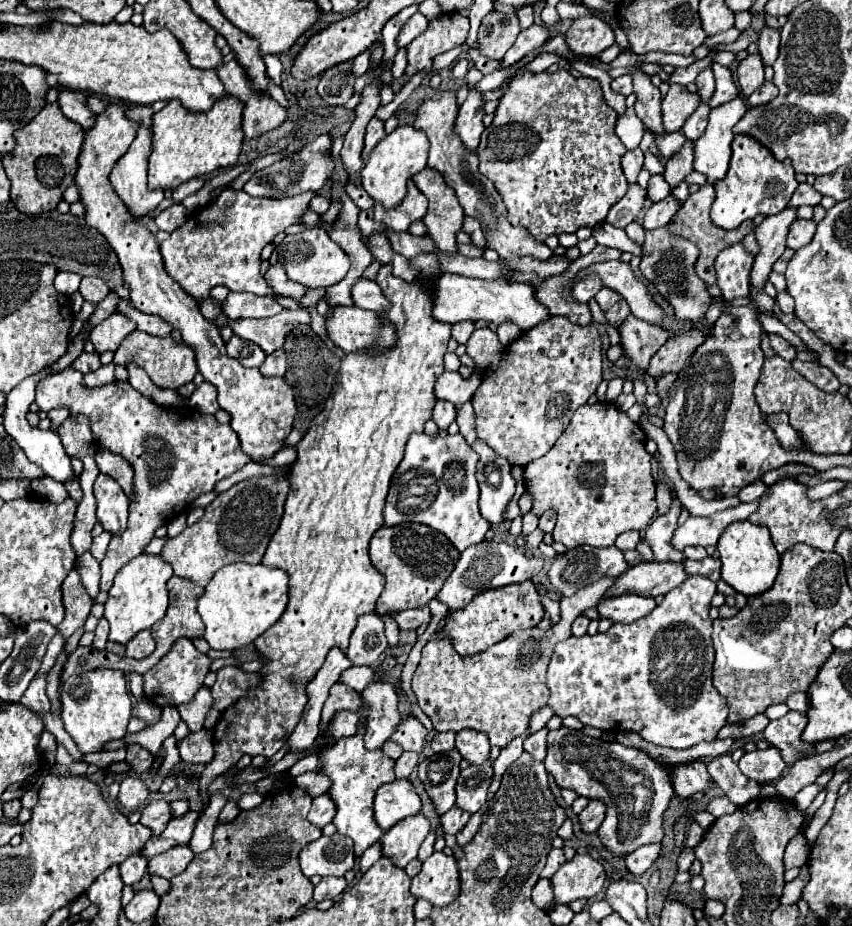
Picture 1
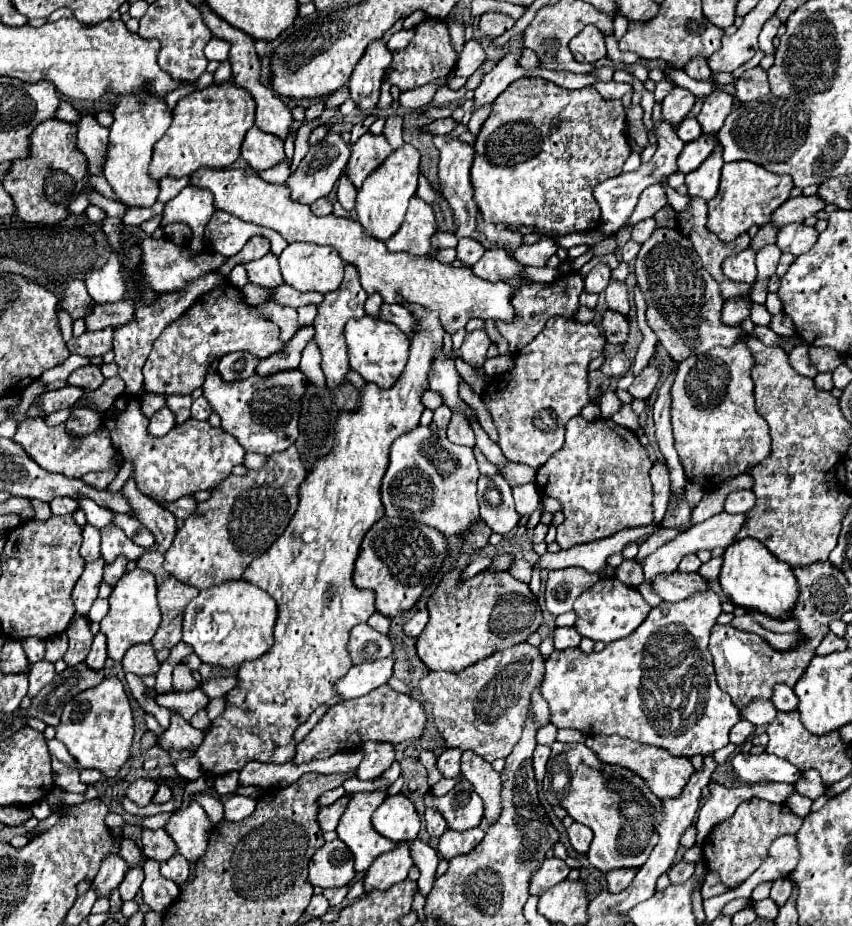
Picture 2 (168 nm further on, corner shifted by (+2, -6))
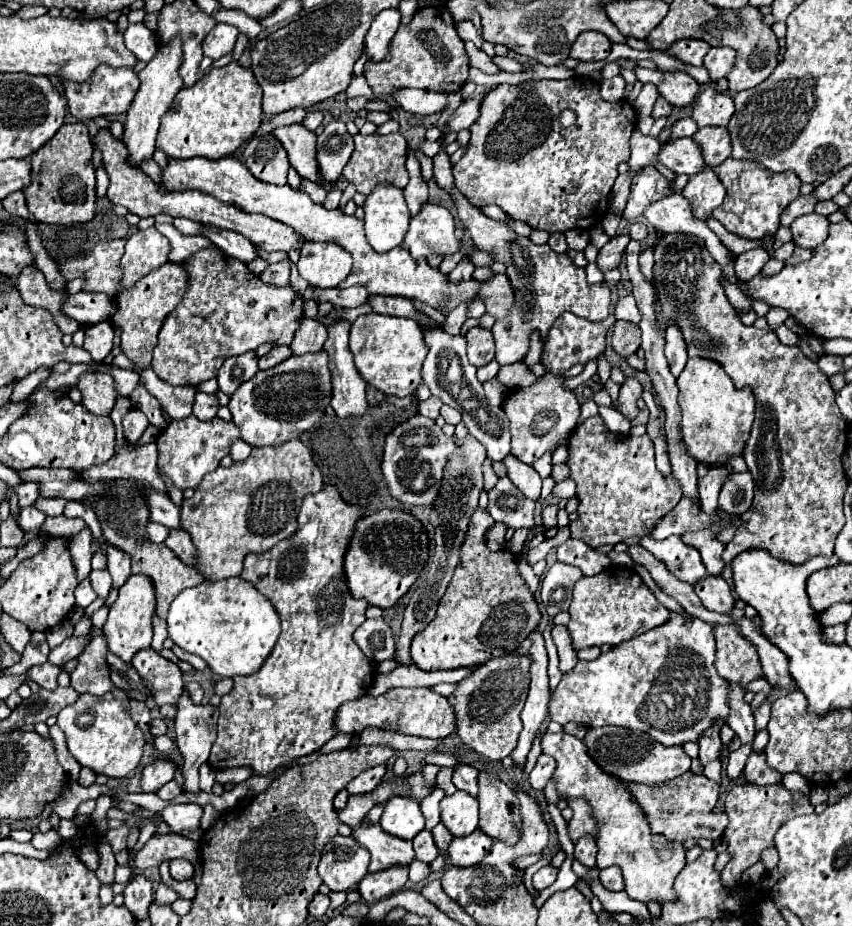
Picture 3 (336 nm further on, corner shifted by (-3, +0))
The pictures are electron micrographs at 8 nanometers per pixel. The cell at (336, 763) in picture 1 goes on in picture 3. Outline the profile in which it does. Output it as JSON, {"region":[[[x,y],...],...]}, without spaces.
{"region":[[[366,819],[352,829],[352,837],[370,853],[370,865],[368,871],[382,871],[386,867],[392,865],[408,865],[414,859],[414,851],[412,851],[412,841],[406,839],[398,839],[394,835],[386,835],[386,831],[382,831],[382,827],[378,823],[368,823]]]}

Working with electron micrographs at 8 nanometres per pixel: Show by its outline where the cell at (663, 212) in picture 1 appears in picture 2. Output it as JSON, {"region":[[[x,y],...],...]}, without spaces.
{"region":[[[645,219],[645,221],[639,221],[633,229],[631,229],[631,239],[637,241],[637,243],[643,243],[645,239],[651,237],[651,233],[655,231],[655,221],[653,219]]]}

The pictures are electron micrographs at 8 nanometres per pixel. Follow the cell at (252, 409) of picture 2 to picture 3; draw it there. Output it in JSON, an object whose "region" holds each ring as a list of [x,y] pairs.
{"region":[[[318,351],[318,353],[310,353],[310,355],[292,355],[290,359],[282,361],[274,369],[258,371],[254,375],[254,379],[248,379],[234,391],[234,395],[230,395],[228,409],[232,413],[232,421],[240,429],[242,441],[246,441],[252,447],[266,447],[266,445],[278,447],[292,439],[298,439],[302,433],[312,429],[320,421],[328,403],[330,403],[328,355],[326,355],[326,351]]]}

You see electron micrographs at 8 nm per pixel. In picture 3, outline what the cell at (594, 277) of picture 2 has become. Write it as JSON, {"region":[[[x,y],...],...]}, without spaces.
{"region":[[[618,235],[618,237],[612,237],[612,239],[600,249],[600,253],[598,253],[598,257],[596,257],[596,265],[598,265],[598,269],[600,269],[602,273],[612,271],[612,269],[618,267],[620,259],[622,259],[622,255],[624,255],[624,249],[626,249],[626,245],[628,245],[628,241],[630,241],[628,235]]]}

